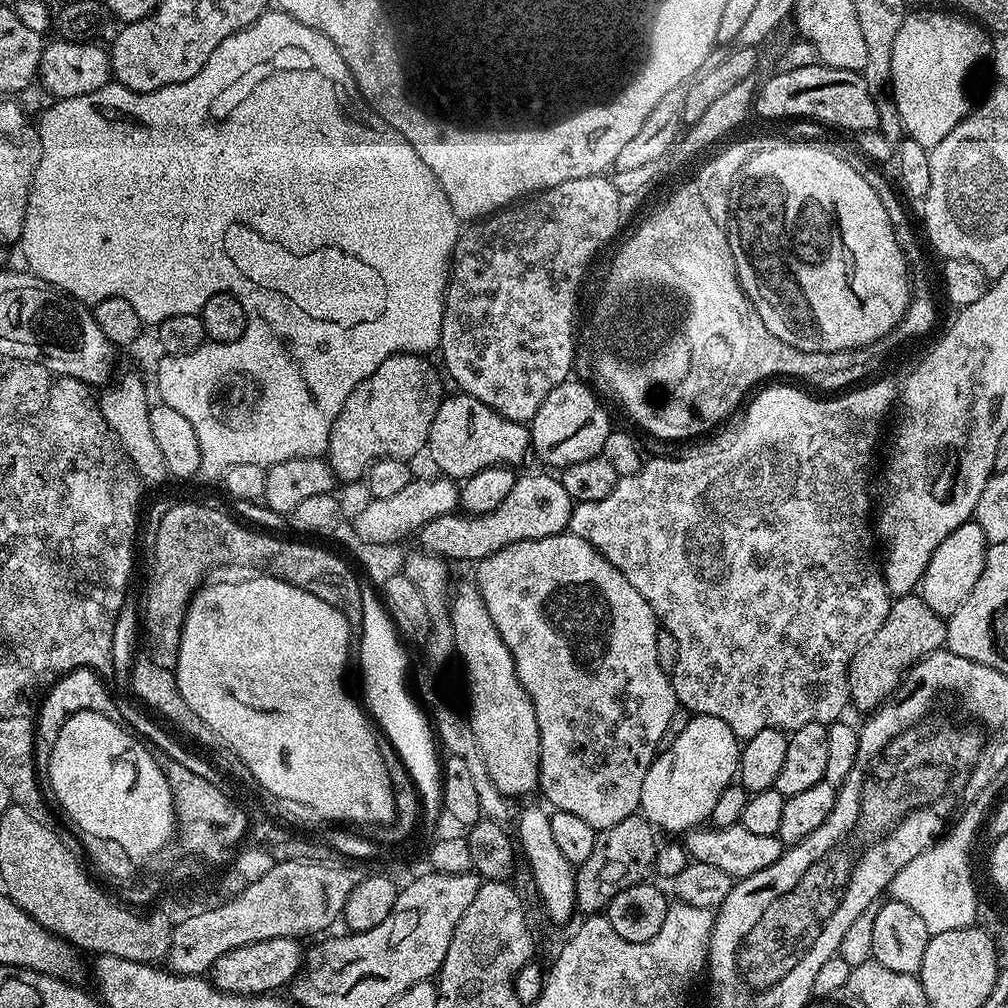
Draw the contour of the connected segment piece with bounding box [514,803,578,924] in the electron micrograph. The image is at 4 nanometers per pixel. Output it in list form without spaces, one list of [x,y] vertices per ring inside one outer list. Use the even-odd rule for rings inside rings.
[[[543,803],[528,804],[516,820],[515,839],[522,856],[528,859],[528,868],[536,879],[536,892],[544,902],[544,910],[556,924],[564,924],[572,915],[577,915],[576,870],[577,865],[566,862],[562,849],[554,842],[550,831],[550,812]]]

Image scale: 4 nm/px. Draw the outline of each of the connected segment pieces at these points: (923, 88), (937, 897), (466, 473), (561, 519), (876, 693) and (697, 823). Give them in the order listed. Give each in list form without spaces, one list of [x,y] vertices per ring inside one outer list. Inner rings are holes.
[[[909,11],[898,30],[898,38],[894,38],[890,95],[907,139],[929,150],[938,146],[938,142],[968,115],[970,103],[964,97],[964,83],[972,67],[990,52],[989,33],[979,23],[943,11]]]
[[[980,802],[967,805],[959,813],[955,823],[931,848],[918,854],[918,858],[914,858],[914,862],[908,862],[906,866],[902,866],[902,870],[898,870],[898,874],[892,879],[891,899],[910,906],[910,910],[914,910],[914,914],[918,914],[918,918],[922,918],[922,922],[926,922],[926,930],[929,934],[970,928],[977,923],[976,887],[978,884],[969,877],[969,870],[964,863],[968,843],[978,840],[976,831],[979,828],[981,831],[985,820],[986,812],[984,814],[984,808]]]
[[[463,394],[445,395],[444,401],[438,406],[438,414],[434,414],[434,422],[430,422],[430,434],[426,445],[427,455],[432,455],[436,463],[437,473],[443,474],[449,480],[463,482],[469,480],[474,474],[478,474],[487,468],[499,468],[501,466],[517,466],[524,460],[524,455],[530,452],[530,432],[525,425],[502,418],[490,406],[478,402],[478,398]]]
[[[520,474],[514,482],[514,490],[506,494],[502,506],[484,512],[480,516],[464,514],[439,516],[420,529],[418,539],[424,543],[421,545],[427,551],[445,561],[479,562],[514,542],[561,535],[568,528],[573,507],[574,502],[570,494],[566,494],[566,486],[562,486],[562,482],[555,475],[523,476]]]
[[[919,594],[897,596],[886,614],[886,622],[870,642],[854,654],[848,671],[848,698],[851,707],[863,714],[871,714],[900,686],[904,675],[931,652],[939,652],[948,643],[945,617],[934,614]]]
[[[693,715],[691,719],[676,737],[671,737],[672,745],[670,740],[653,760],[646,770],[646,782],[642,782],[639,811],[657,830],[684,834],[701,827],[711,817],[722,790],[737,779],[740,771],[742,744],[734,730],[722,718]]]

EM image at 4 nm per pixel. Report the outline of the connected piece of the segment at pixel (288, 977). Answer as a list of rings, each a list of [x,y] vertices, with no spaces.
[[[283,936],[282,938],[272,938],[258,943],[250,943],[246,946],[238,947],[237,950],[228,952],[218,960],[214,967],[216,988],[222,989],[225,995],[237,996],[259,996],[280,990],[276,988],[289,985],[303,965],[304,950],[303,947],[300,948],[299,944],[301,943],[297,939]]]

